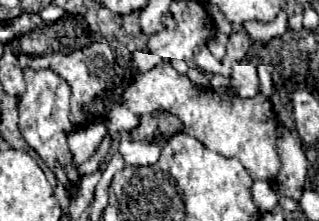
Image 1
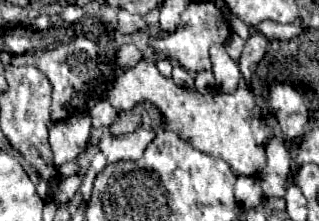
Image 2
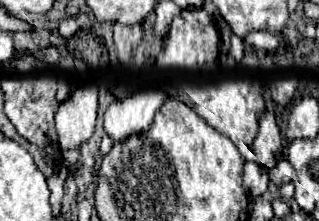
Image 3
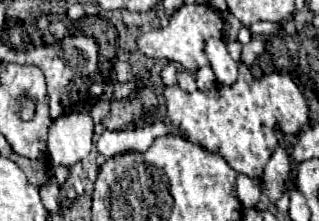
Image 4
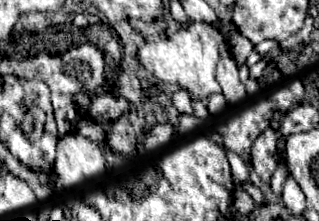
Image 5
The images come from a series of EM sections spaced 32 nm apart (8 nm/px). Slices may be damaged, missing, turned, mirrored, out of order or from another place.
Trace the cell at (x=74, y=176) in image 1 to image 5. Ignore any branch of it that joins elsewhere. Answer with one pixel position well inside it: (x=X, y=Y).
(x=18, y=95)

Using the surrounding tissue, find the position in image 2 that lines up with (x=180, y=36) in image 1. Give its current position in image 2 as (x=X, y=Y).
(x=197, y=38)

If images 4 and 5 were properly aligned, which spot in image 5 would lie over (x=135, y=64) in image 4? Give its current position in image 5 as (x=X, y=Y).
(x=143, y=82)

